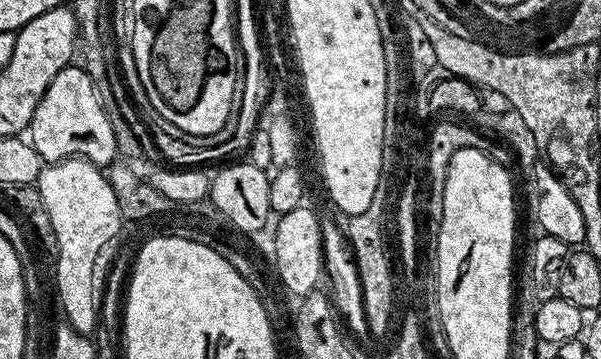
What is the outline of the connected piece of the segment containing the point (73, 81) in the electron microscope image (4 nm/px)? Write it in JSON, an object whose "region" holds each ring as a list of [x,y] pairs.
{"region":[[[69,63],[54,75],[32,116],[31,133],[35,156],[45,163],[81,157],[92,165],[108,167],[118,157],[114,131],[110,127],[110,119],[106,119],[106,111],[102,111],[94,83],[88,72],[76,63]]]}

